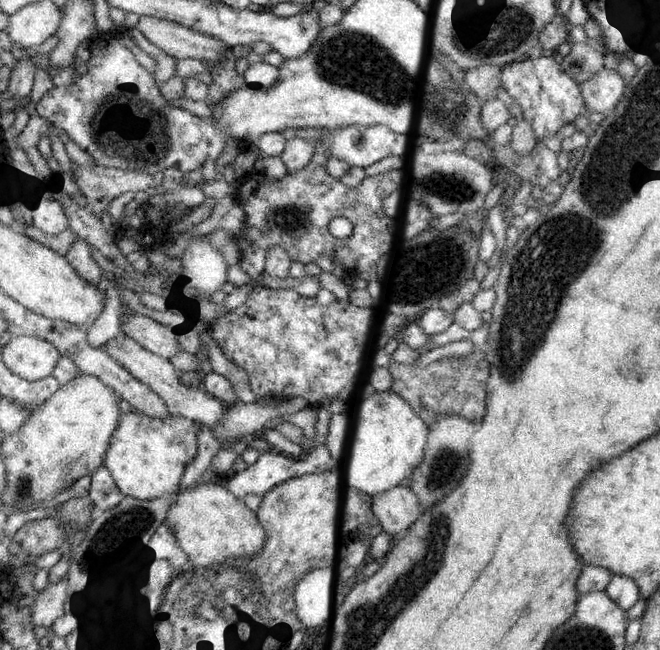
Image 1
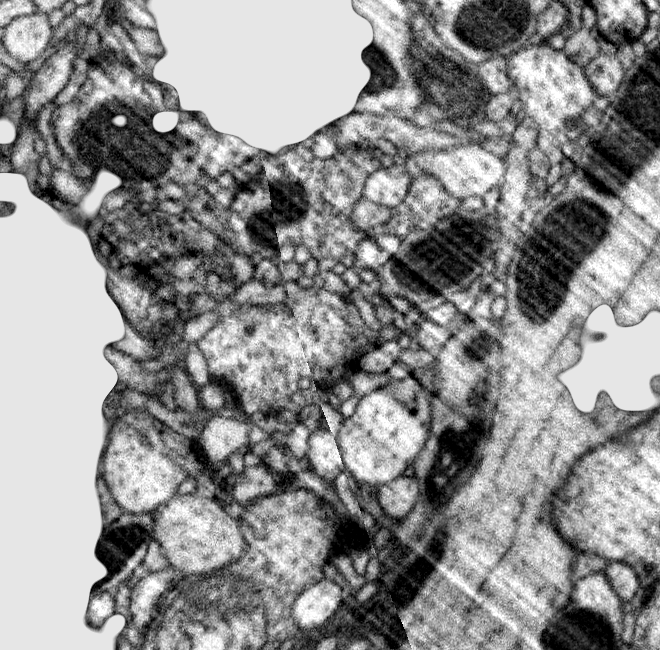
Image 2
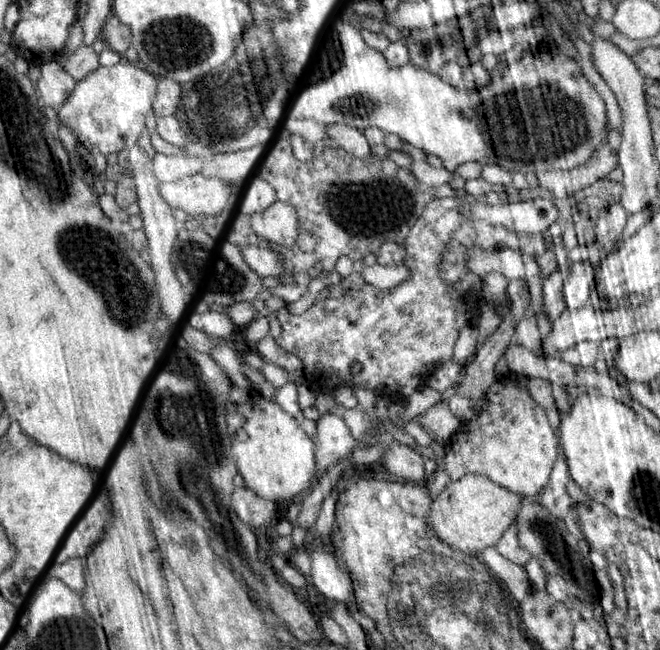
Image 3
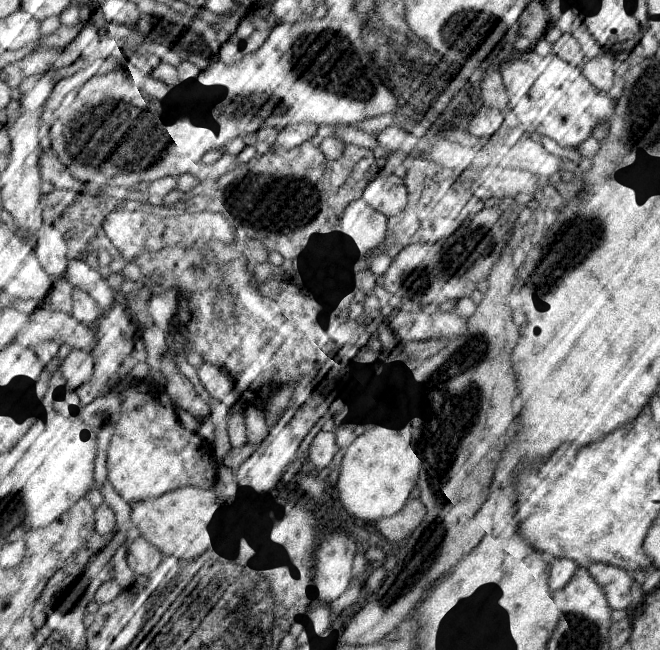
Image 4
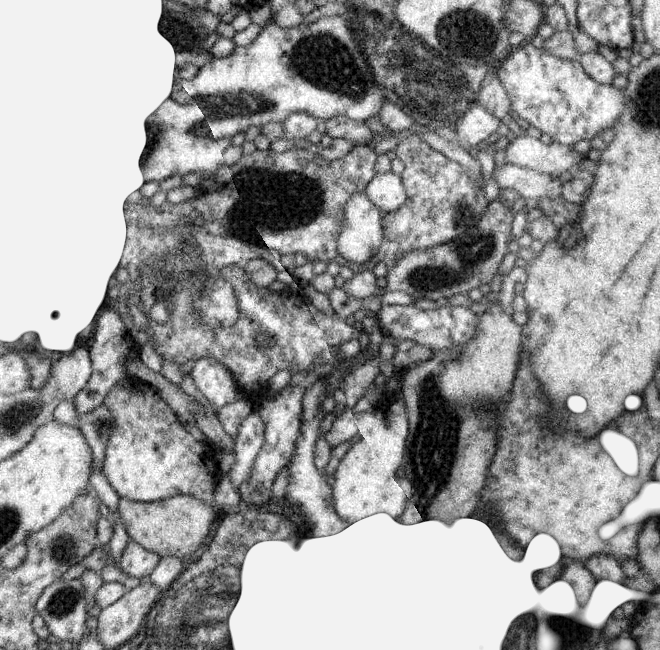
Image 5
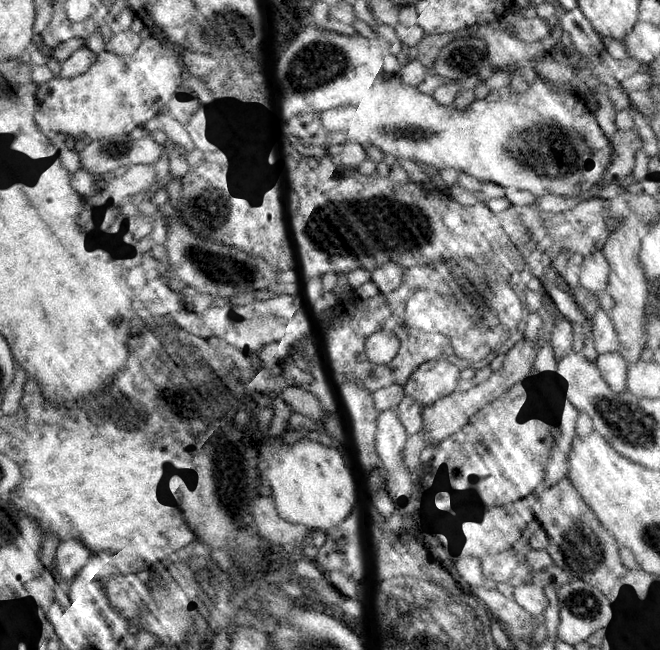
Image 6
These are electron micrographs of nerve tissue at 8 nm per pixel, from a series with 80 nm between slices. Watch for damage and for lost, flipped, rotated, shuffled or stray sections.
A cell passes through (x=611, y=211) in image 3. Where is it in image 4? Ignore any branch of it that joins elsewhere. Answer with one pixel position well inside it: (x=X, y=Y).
(x=51, y=246)

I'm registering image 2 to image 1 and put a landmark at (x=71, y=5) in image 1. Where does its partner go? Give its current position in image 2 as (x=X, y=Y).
(x=69, y=18)

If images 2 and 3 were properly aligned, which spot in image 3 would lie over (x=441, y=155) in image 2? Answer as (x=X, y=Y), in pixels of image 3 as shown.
(x=227, y=177)

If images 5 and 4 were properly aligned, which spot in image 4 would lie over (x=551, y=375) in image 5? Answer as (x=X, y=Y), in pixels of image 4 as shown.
(x=551, y=378)

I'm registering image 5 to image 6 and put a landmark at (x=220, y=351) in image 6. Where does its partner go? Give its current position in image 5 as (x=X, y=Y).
(x=455, y=355)

